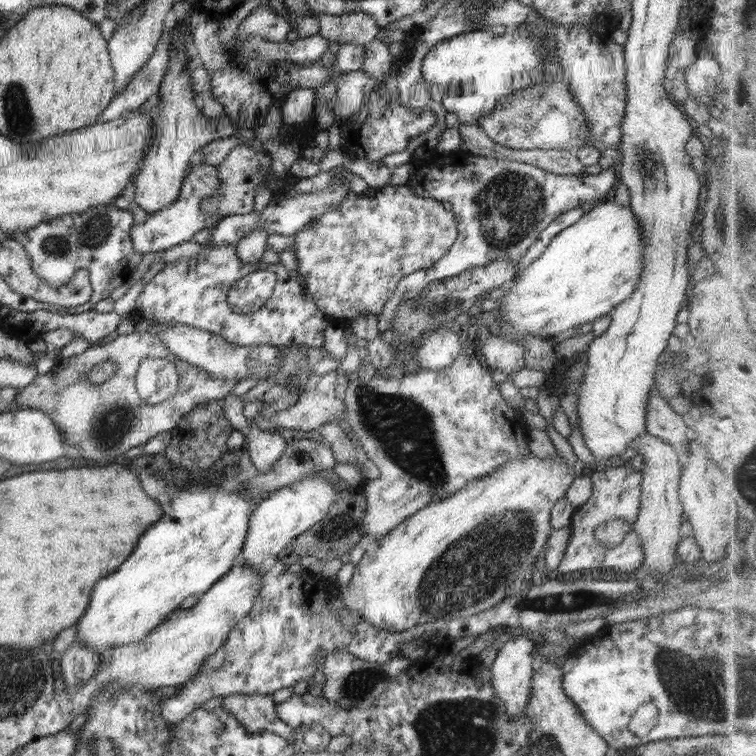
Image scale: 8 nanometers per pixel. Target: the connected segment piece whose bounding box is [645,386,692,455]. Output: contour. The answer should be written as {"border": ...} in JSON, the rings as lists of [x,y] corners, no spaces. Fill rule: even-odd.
{"border":[[[655,386],[648,396],[645,429],[648,433],[669,442],[682,455],[686,455],[692,436],[682,419],[682,414],[676,412],[667,400],[660,397]]]}

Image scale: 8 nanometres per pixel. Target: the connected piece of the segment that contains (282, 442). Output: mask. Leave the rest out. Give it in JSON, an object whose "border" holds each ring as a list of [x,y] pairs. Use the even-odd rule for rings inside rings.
{"border":[[[252,424],[245,436],[252,464],[260,473],[272,470],[286,450],[286,440],[273,429],[259,429]]]}

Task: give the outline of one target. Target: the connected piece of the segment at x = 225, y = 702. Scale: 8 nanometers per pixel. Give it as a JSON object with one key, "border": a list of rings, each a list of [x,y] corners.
{"border":[[[235,694],[221,698],[221,707],[247,728],[248,732],[268,731],[294,745],[293,728],[278,718],[272,696]]]}

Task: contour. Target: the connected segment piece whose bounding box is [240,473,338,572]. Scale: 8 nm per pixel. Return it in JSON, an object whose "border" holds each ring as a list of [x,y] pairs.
{"border":[[[318,473],[310,474],[293,486],[272,492],[269,498],[262,499],[250,512],[248,534],[241,550],[240,561],[259,572],[264,572],[262,569],[264,559],[268,556],[276,557],[284,552],[292,541],[302,536],[316,522],[320,522],[332,504],[335,504],[336,497],[338,490],[328,480],[318,476]]]}

